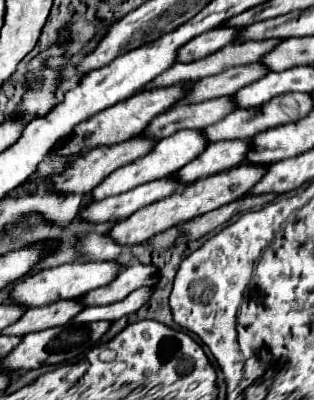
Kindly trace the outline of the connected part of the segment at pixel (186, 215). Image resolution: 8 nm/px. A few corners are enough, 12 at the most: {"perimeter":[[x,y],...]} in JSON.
{"perimeter":[[267,166],[197,180],[111,226],[121,246],[241,198]]}

